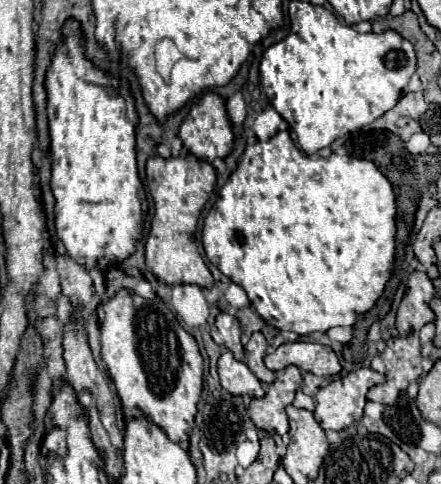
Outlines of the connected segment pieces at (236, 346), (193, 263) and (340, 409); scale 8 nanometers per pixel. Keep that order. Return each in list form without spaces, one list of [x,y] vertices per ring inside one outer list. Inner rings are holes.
[[[219,313],[213,327],[211,337],[217,345],[227,347],[239,361],[243,359],[243,345],[241,345],[241,327],[239,321],[229,313]]]
[[[191,153],[169,159],[155,155],[147,159],[147,181],[155,201],[155,215],[145,241],[145,259],[149,271],[169,285],[195,283],[199,287],[211,287],[213,275],[197,251],[195,229],[199,213],[215,189],[217,171],[211,163],[201,161]]]
[[[361,367],[361,369],[357,369],[357,371],[347,373],[347,375],[341,377],[341,379],[331,381],[327,387],[319,389],[319,393],[315,395],[317,407],[315,407],[313,415],[315,415],[317,423],[319,423],[325,431],[329,431],[329,429],[337,429],[337,431],[339,431],[339,429],[345,429],[345,427],[349,427],[349,425],[357,423],[357,421],[363,417],[363,407],[365,407],[367,402],[367,397],[365,397],[367,391],[369,391],[371,387],[375,387],[375,385],[381,385],[383,381],[385,381],[385,375],[373,371],[371,367]]]

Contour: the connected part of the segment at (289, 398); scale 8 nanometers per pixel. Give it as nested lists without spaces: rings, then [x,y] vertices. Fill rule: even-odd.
[[[290,365],[276,373],[276,379],[263,399],[253,399],[247,407],[253,423],[267,431],[269,435],[285,435],[289,431],[285,407],[294,401],[296,391],[302,383],[302,375],[298,367]]]

